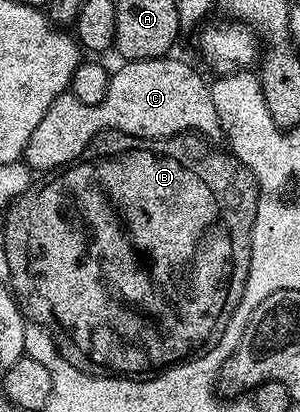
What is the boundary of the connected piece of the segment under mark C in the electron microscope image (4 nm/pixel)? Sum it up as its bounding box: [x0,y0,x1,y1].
[23,58,220,173]

